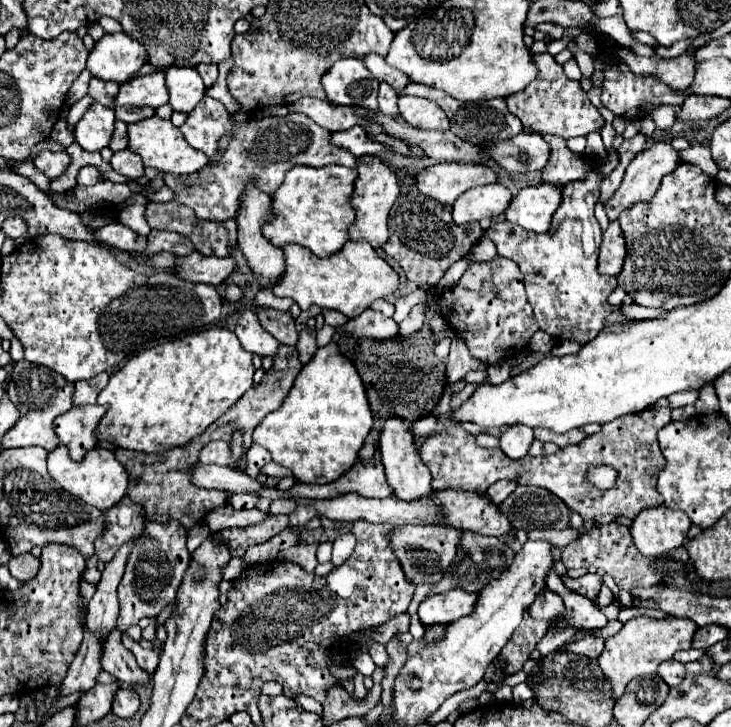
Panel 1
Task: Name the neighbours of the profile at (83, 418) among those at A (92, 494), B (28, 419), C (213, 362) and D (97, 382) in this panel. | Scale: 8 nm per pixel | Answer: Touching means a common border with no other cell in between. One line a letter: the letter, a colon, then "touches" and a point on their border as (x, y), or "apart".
A: touches (69, 453)
B: touches (55, 419)
C: touches (101, 419)
D: touches (85, 405)

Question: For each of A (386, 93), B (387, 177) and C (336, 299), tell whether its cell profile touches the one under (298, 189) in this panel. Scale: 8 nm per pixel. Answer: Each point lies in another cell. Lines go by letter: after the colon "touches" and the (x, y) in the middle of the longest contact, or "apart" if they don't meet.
A: apart
B: touches (352, 206)
C: touches (312, 251)

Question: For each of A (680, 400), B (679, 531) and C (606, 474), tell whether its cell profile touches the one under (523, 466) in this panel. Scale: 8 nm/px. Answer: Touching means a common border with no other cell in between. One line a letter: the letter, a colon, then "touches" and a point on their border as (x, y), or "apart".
A: touches (668, 403)
B: touches (647, 508)
C: touches (600, 466)

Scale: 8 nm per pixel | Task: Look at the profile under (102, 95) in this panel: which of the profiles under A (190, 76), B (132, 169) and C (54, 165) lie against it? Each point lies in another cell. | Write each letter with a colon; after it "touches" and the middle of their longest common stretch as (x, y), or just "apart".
A: apart
B: apart
C: apart

